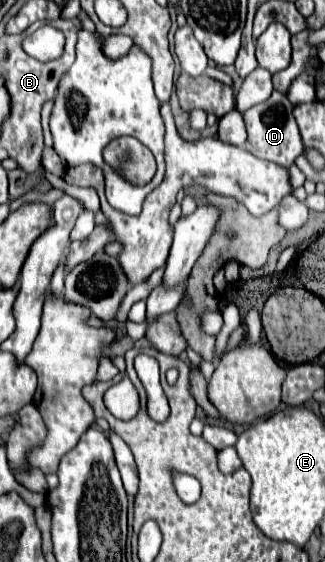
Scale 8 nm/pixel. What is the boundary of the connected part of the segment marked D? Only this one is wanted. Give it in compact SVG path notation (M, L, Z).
M275 93L265 101L259 103L255 107L251 107L245 115L245 125L247 125L247 143L245 149L249 149L249 153L273 161L281 167L291 167L293 161L303 153L303 143L301 143L301 135L293 117L293 105L289 103L287 97L281 97L281 93Z

